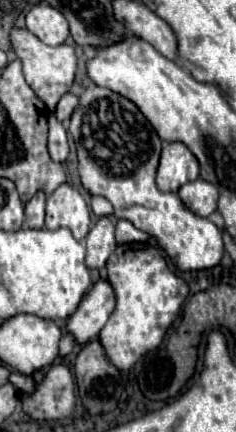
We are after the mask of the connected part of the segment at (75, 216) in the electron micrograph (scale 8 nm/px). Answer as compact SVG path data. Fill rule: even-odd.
M61 184L47 198L47 218L45 228L69 228L77 240L83 240L89 232L91 212L83 196L69 184Z

